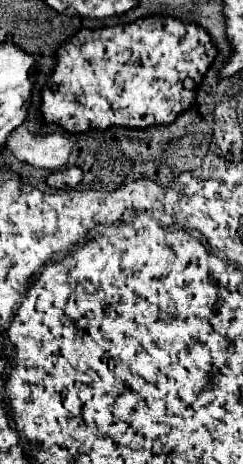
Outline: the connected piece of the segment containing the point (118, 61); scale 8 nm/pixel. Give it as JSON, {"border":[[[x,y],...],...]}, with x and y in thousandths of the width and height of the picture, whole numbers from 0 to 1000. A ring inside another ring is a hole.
{"border":[[[605,34],[539,52],[333,65],[300,86],[284,86],[284,95],[267,95],[267,103],[251,103],[226,164],[210,164],[202,185],[177,190],[177,254],[185,263],[251,267],[292,289],[391,276],[432,280],[449,272],[605,276],[712,267],[745,241],[802,224],[811,190],[827,185],[860,142],[885,134],[885,121],[893,99],[844,60],[712,34]]]}

